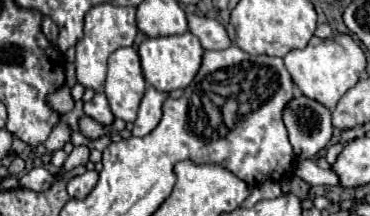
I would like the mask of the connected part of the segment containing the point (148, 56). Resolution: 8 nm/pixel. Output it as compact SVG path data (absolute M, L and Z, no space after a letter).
M188 31L184 35L144 39L138 47L138 55L140 55L140 61L142 61L142 71L144 71L146 83L152 85L158 91L170 93L174 89L186 89L192 83L192 79L196 77L196 73L202 65L204 49L198 43L198 39Z

